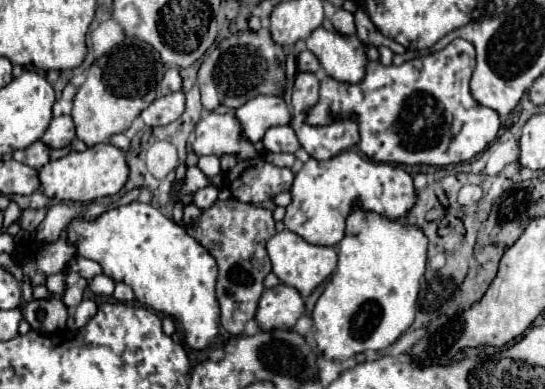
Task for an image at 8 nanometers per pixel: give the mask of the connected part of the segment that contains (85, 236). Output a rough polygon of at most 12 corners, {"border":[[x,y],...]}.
{"border":[[133,201],[75,217],[67,241],[181,321],[219,329],[217,265],[181,225]]}

